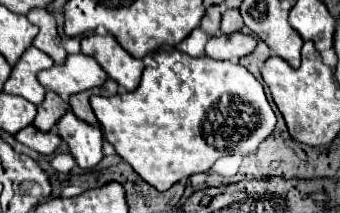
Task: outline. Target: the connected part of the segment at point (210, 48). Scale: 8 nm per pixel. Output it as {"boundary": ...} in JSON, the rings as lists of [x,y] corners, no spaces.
{"boundary":[[[233,33],[233,37],[223,35],[211,37],[205,47],[205,53],[217,61],[239,61],[241,57],[253,53],[255,47],[257,47],[255,37],[245,33]]]}

